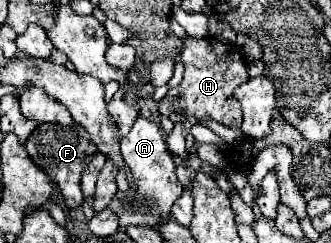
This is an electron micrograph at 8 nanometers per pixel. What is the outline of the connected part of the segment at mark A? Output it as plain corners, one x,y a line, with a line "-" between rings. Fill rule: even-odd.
137,117
131,131
121,139
121,155
135,177
137,189
129,191
127,195
119,193
117,199
113,199
113,205
109,205
109,209
119,215
121,227
131,227
131,225
153,227
157,219
165,217
171,211
173,201
183,193
183,187
175,175
173,153
169,153
169,147
165,143
159,125
153,123
151,119

